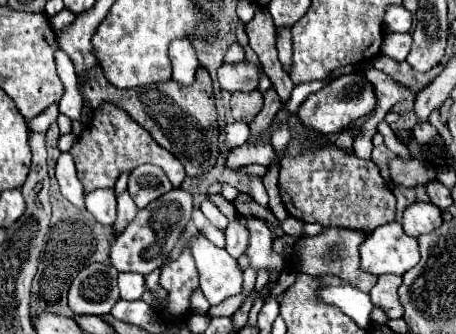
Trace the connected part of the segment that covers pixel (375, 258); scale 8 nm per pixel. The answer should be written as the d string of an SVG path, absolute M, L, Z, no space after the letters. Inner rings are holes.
M398 221L386 223L376 227L360 245L360 269L372 275L382 275L382 273L394 273L394 275L404 275L410 267L414 267L420 261L418 253L418 241L414 237L408 237Z

